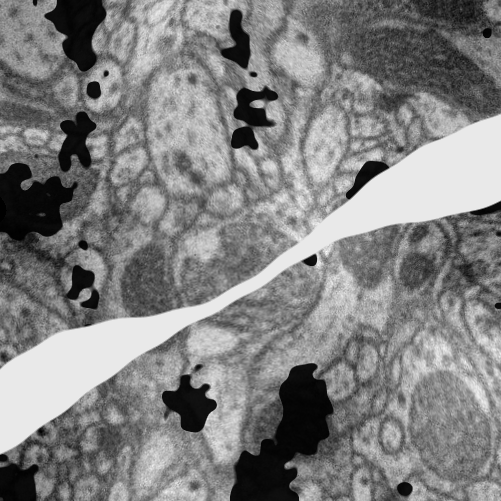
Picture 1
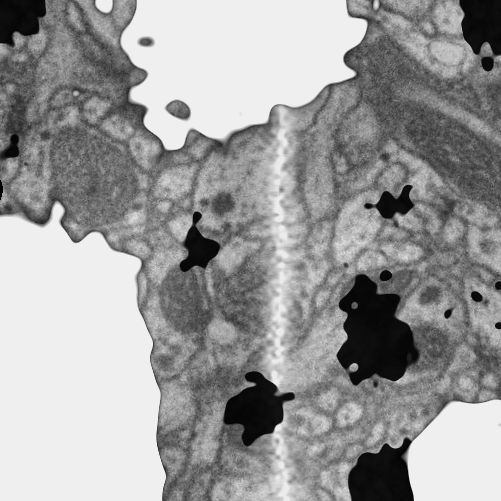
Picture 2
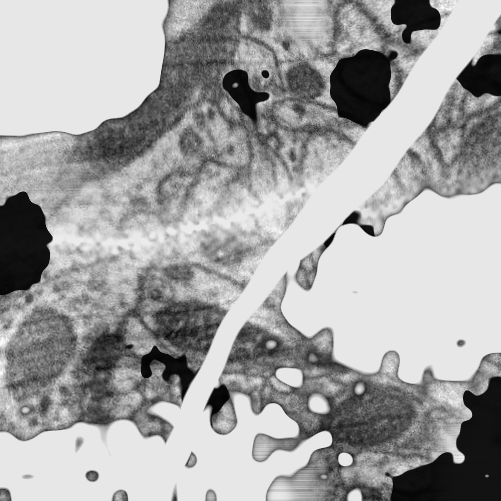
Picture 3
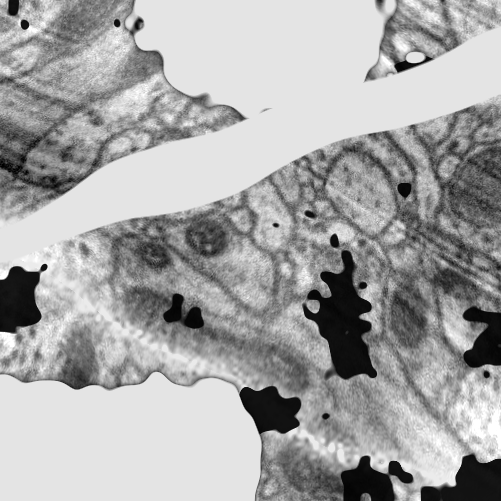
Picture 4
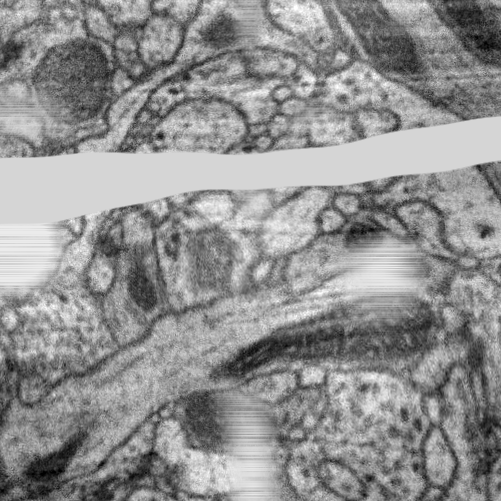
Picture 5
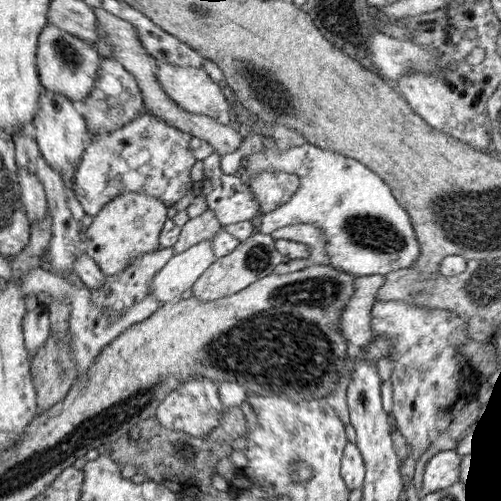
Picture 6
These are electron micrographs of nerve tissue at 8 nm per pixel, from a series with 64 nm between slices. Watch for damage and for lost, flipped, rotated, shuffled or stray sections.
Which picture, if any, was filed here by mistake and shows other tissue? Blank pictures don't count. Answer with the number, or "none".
none

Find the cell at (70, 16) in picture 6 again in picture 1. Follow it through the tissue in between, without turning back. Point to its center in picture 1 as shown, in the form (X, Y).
(120, 40)

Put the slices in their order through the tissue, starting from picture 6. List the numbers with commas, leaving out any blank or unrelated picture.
6, 5, 4, 3, 2, 1

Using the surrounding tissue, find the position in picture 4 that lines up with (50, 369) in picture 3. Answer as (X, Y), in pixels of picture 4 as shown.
(52, 317)

